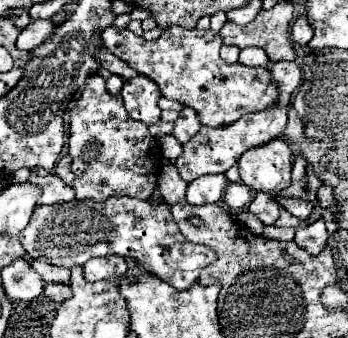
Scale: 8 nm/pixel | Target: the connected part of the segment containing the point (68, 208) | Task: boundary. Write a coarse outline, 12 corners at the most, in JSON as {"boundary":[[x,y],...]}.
{"boundary":[[161,200],[37,206],[21,244],[73,268],[133,256],[189,288],[199,274]]}

